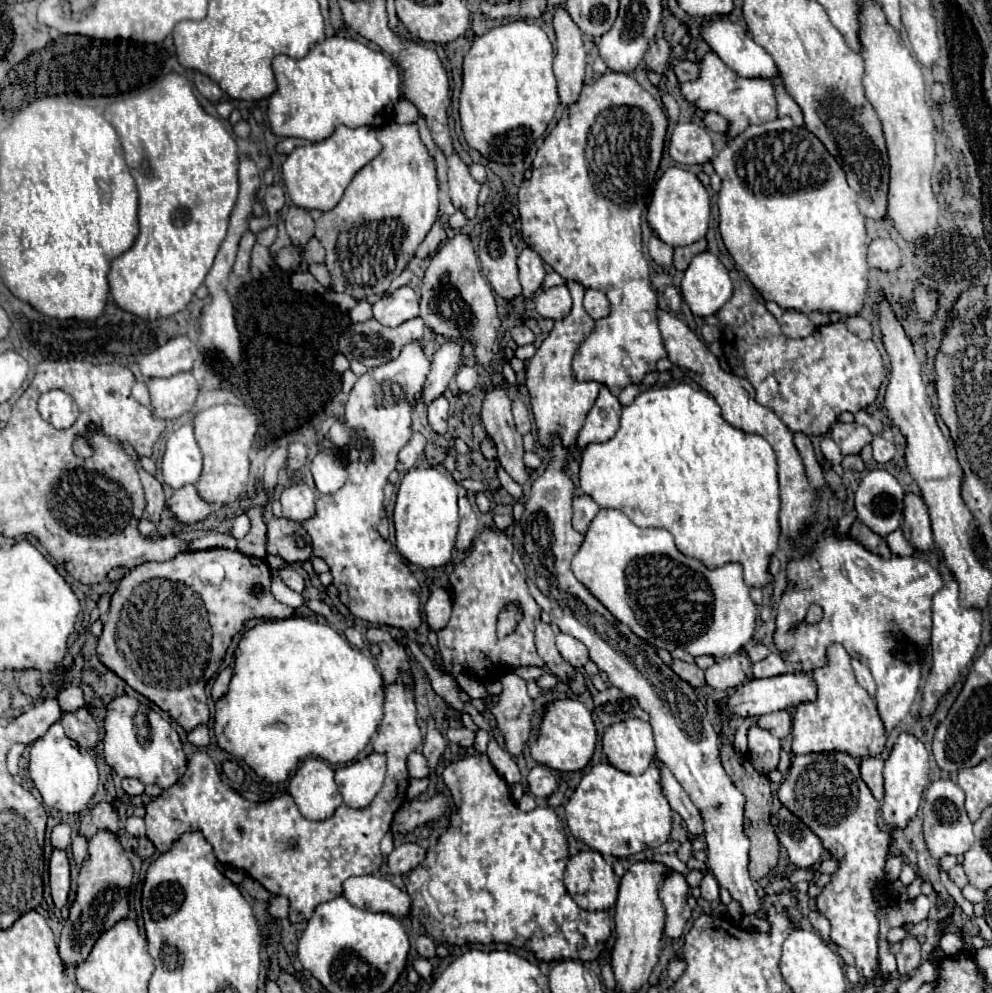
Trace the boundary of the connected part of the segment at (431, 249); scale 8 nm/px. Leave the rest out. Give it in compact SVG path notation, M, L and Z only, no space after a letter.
M438 217L438 221L432 225L430 233L426 235L426 239L420 243L420 247L418 247L418 251L416 251L416 257L420 257L420 259L432 257L432 255L440 249L440 245L446 241L446 237L448 237L446 225L444 225L444 221Z

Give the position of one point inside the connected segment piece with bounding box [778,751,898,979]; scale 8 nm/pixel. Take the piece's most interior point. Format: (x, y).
(824, 790)

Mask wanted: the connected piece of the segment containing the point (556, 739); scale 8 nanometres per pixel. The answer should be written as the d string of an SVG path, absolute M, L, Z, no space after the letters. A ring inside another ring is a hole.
M576 699L548 701L540 723L538 739L530 747L532 759L556 771L580 771L592 759L594 749L596 749L596 727L590 711Z

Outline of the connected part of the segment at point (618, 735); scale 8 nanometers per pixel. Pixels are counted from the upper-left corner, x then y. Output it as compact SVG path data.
M626 719L610 725L602 735L602 753L616 769L640 775L652 763L654 737L648 721Z

